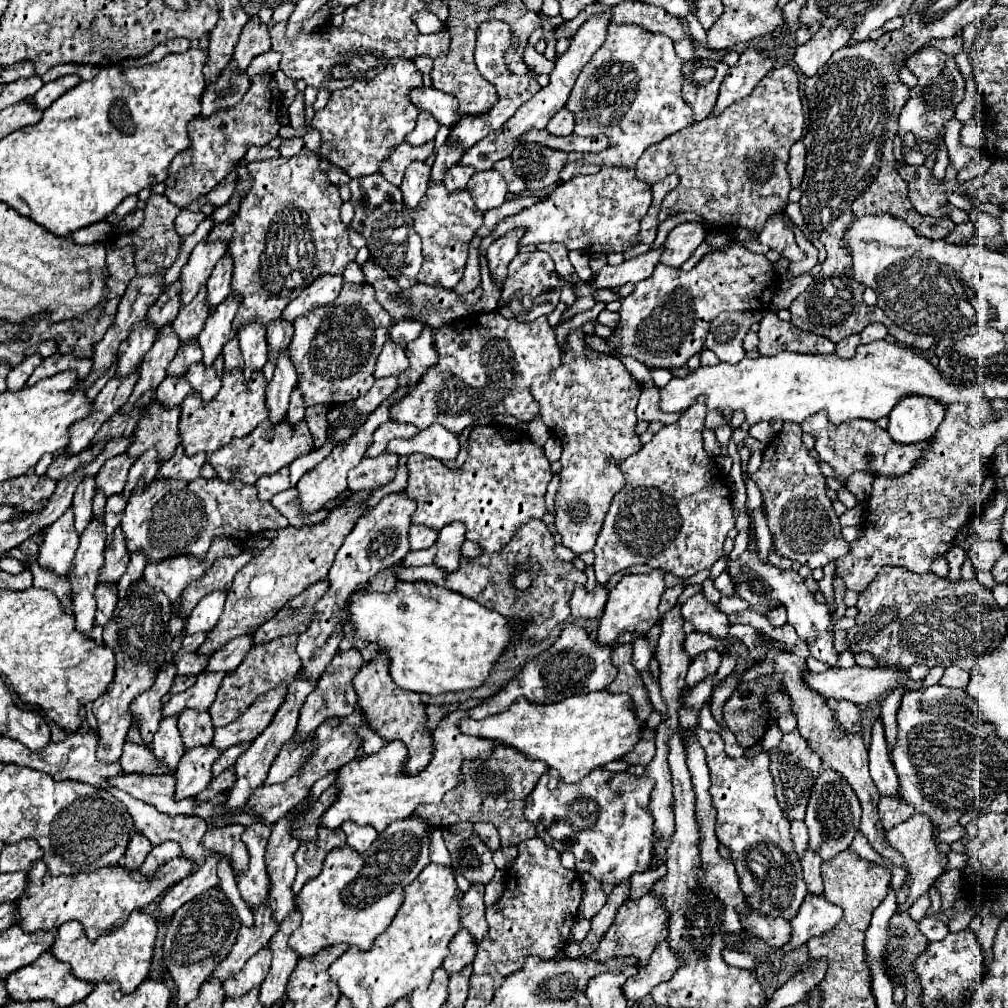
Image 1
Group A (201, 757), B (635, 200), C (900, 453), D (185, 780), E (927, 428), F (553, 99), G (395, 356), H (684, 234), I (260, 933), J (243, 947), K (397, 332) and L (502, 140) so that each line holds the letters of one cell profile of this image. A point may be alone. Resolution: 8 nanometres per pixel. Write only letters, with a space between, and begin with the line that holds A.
A D
B
C
E
F L
G
H
I J
K

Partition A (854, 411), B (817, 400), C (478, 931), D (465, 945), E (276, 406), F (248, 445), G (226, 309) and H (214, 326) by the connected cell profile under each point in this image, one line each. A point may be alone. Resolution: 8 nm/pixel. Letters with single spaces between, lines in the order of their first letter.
A B
C
D
E
F
G H

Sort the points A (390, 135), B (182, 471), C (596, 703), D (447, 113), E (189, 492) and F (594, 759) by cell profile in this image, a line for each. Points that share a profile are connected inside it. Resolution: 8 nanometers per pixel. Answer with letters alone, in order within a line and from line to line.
A
B
C F
D
E

